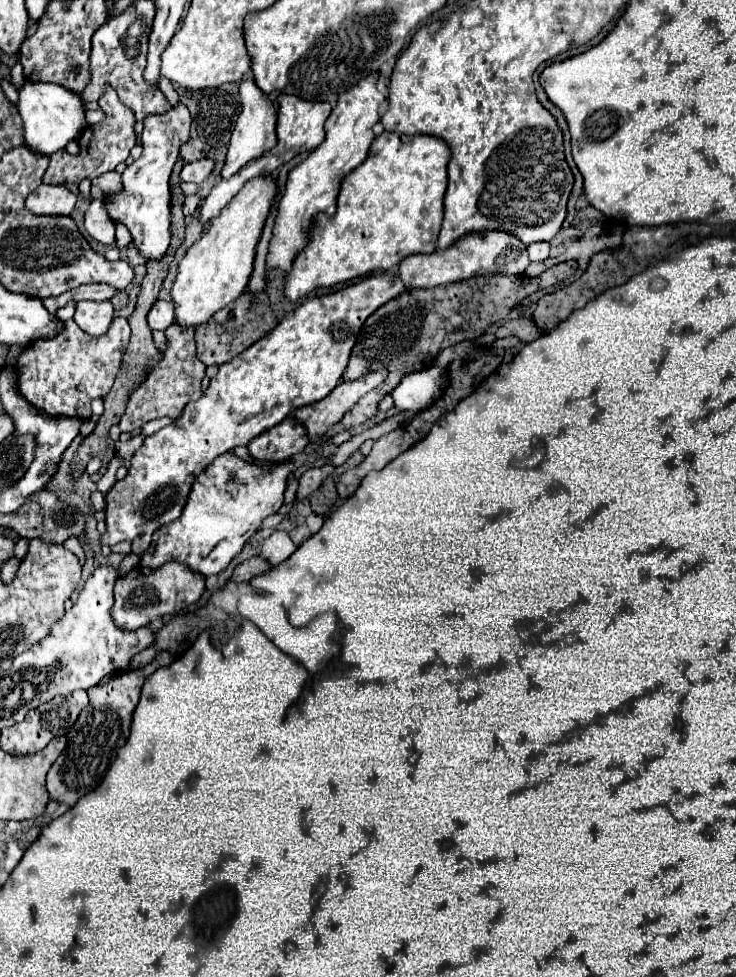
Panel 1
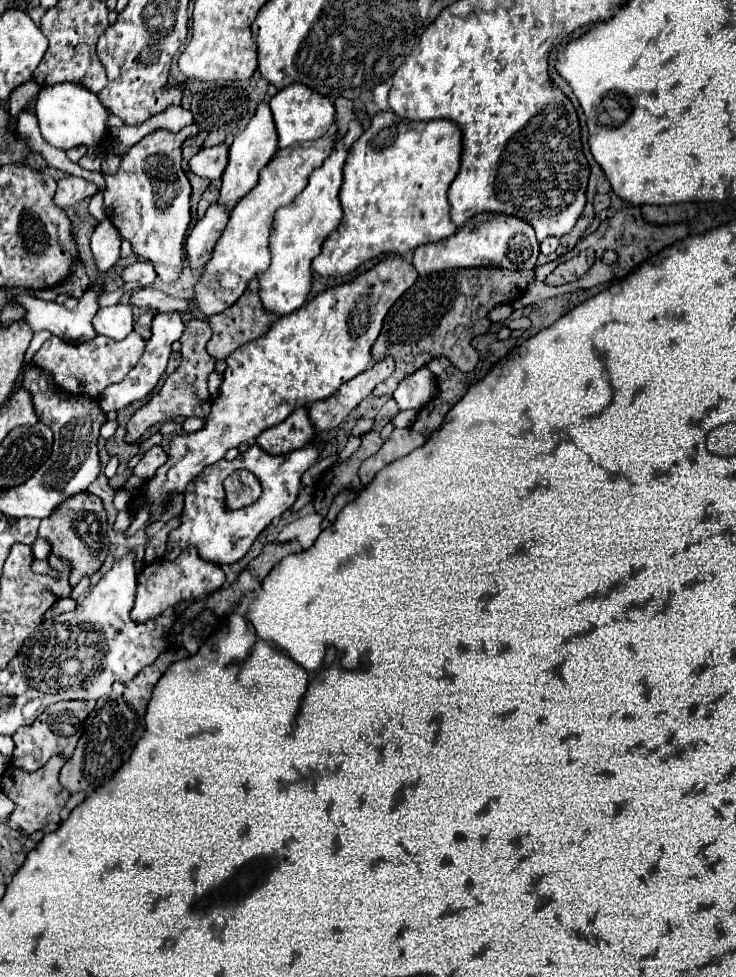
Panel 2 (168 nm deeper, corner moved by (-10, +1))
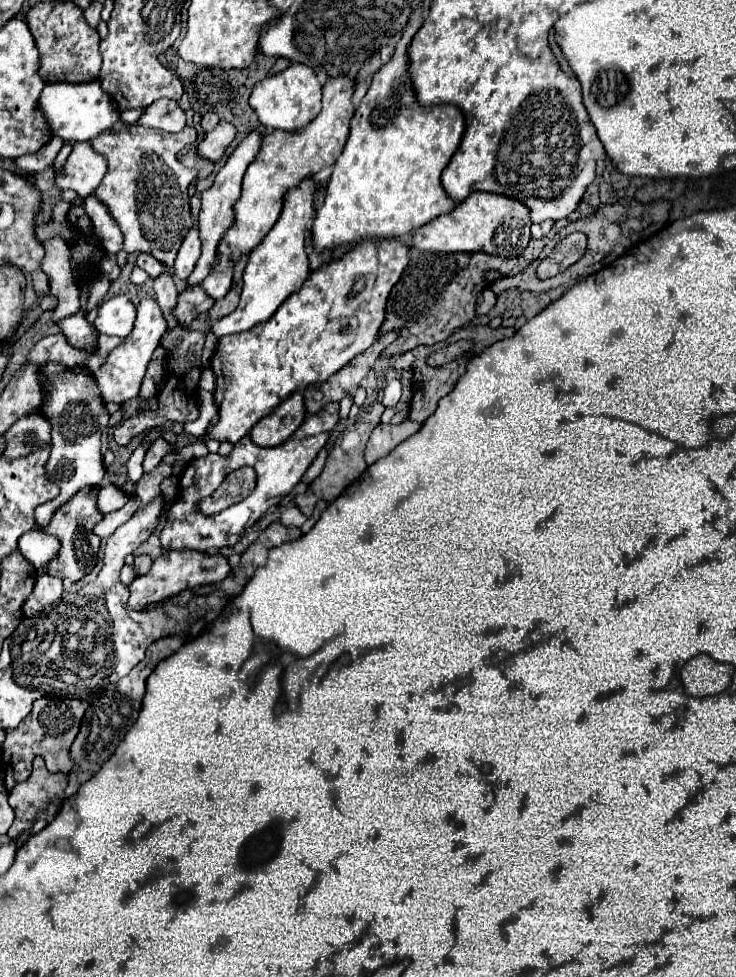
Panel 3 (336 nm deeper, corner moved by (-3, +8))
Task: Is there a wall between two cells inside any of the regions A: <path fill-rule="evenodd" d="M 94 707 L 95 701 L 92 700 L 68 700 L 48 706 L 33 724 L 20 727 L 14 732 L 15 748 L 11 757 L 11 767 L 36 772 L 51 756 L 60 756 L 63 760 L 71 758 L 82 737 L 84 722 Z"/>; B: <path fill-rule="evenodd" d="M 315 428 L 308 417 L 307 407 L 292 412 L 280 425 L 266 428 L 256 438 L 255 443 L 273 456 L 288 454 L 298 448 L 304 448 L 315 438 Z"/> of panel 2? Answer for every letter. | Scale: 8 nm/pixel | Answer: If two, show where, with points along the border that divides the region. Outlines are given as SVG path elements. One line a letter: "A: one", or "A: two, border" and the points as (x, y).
A: one
B: one

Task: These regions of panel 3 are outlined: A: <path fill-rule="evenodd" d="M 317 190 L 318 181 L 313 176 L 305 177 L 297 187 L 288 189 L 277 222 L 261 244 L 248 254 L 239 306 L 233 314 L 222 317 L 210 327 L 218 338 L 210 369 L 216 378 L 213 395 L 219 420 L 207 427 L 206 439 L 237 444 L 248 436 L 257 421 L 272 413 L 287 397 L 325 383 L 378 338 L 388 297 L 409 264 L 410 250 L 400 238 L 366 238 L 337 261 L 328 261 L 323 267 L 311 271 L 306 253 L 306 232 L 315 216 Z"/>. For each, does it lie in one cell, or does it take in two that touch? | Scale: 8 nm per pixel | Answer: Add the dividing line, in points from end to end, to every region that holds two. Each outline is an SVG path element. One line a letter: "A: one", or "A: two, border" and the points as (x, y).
A: two, border (311, 271), (301, 287), (266, 320), (247, 330), (224, 334), (218, 338)

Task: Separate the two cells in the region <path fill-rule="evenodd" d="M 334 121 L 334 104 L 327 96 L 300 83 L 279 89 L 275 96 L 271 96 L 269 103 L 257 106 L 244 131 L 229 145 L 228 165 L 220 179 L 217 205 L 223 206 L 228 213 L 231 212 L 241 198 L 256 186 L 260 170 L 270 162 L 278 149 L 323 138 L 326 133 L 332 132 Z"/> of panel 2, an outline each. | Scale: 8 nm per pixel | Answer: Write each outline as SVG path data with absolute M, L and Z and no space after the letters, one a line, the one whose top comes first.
M295 83L279 89L269 99L269 107L278 134L278 149L318 140L333 130L335 109L331 99L305 87L305 84Z
M261 103L252 116L250 122L240 135L235 138L234 143L229 145L228 165L221 177L221 187L217 198L217 205L223 206L229 212L235 208L235 205L252 191L259 178L259 172L270 162L274 154L278 151L278 134L274 125L272 111L269 103Z

